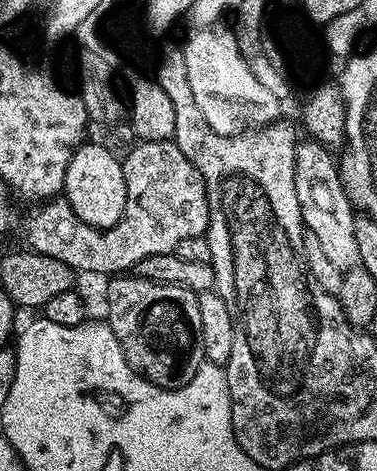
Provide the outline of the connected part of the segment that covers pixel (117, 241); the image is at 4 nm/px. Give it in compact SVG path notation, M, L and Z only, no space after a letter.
M171 140L164 141L148 141L147 143L135 142L135 147L131 149L130 156L122 159L122 168L124 169L124 181L126 182L126 204L124 205L124 213L120 217L120 221L111 227L93 227L84 221L80 221L80 217L76 217L76 213L72 209L72 205L64 197L55 197L49 201L43 202L30 216L26 219L26 243L25 246L33 252L38 252L44 257L56 258L62 261L64 265L68 265L75 273L87 271L90 275L106 275L105 277L117 277L123 273L129 272L137 263L144 261L144 257L156 257L157 255L173 255L178 250L180 241L188 241L188 237L200 237L205 235L210 227L210 206L208 205L208 197L206 196L206 186L202 180L201 173L196 169L196 165L192 165L192 161L188 161L188 157L184 157L184 153L180 153L180 149Z

